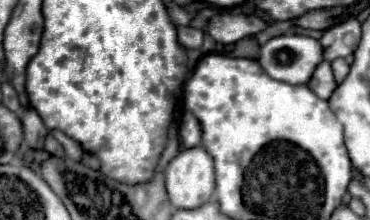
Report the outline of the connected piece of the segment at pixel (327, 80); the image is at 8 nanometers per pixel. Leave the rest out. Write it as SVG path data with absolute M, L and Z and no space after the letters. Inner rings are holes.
M322 61L322 63L316 67L312 79L310 79L306 85L308 85L320 99L330 99L332 91L336 89L336 81L334 81L334 75L332 75L330 63L328 63L328 61Z

